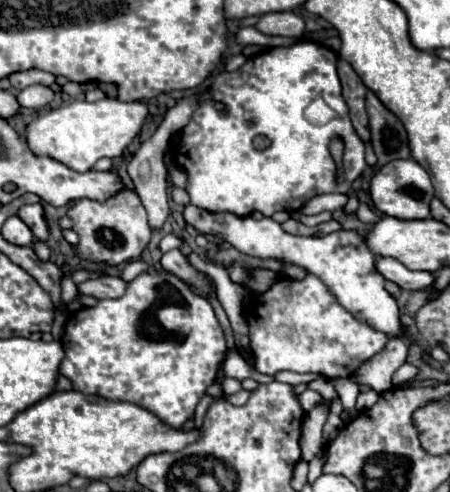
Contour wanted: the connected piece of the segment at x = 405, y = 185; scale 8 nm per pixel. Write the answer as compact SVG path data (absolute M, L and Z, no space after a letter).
M398 159L386 163L370 183L370 197L374 207L396 219L426 219L430 217L430 201L434 199L434 187L430 175L424 167L420 167L414 159Z

